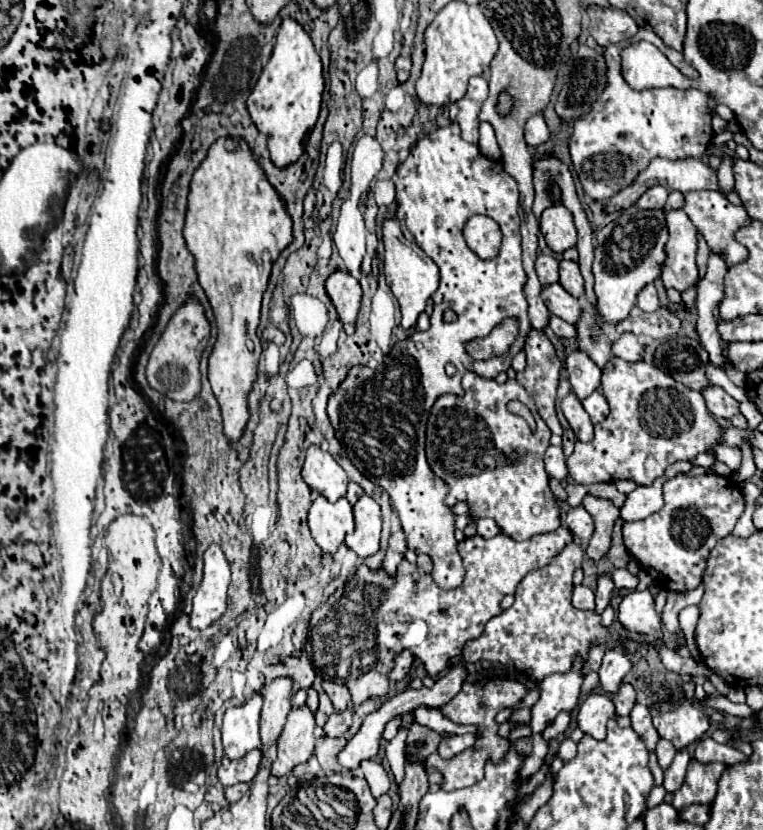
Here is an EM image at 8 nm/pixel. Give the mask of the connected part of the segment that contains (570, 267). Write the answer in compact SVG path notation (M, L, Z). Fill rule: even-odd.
M561 259L561 263L559 263L559 283L573 297L581 297L585 293L585 289L583 289L583 275L579 271L579 265L573 263L573 261Z

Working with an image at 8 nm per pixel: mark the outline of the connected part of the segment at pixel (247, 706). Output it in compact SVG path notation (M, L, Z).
M257 693L243 705L233 705L225 711L223 719L223 749L229 759L239 759L247 751L261 747L259 713L263 697Z

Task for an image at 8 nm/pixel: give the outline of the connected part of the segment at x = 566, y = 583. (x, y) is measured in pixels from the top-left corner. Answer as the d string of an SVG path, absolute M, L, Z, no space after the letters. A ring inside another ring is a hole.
M571 541L569 545L563 547L561 553L557 553L553 557L553 561L537 571L531 571L517 587L515 591L515 603L503 611L501 615L493 617L487 625L485 625L485 631L481 633L481 637L469 641L465 647L463 647L463 659L467 663L475 663L475 661L493 661L493 663L501 663L509 669L515 669L515 671L521 671L525 673L531 681L541 681L545 679L547 675L553 675L553 673L565 673L571 669L571 663L573 663L573 657L581 655L585 657L585 669L583 673L587 671L597 671L601 667L601 659L603 659L603 653L607 649L607 639L609 639L609 633L607 629L601 625L601 617L595 615L593 611L579 611L573 607L571 603L571 591L573 591L573 583L571 583L571 575L575 571L575 565L579 567L583 561L583 551L581 547ZM597 641L597 647L591 647L591 643Z

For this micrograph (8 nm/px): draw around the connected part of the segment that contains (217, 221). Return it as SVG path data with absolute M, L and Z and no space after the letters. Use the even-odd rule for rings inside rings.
M221 137L211 145L207 157L197 167L191 179L183 237L187 241L189 251L195 257L195 271L199 277L199 285L203 287L217 321L217 341L209 355L209 381L221 405L223 433L233 445L243 437L245 425L249 421L247 397L257 379L257 361L261 355L261 339L257 337L261 299L267 289L267 281L275 257L279 257L281 249L285 249L293 239L291 219L285 213L285 205L277 195L277 191L269 185L263 169L253 159L253 153L249 151L245 141Z

